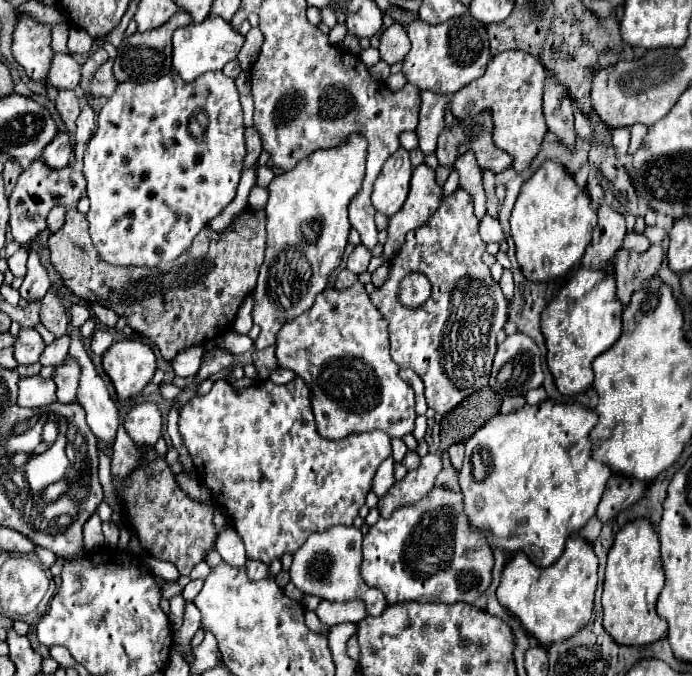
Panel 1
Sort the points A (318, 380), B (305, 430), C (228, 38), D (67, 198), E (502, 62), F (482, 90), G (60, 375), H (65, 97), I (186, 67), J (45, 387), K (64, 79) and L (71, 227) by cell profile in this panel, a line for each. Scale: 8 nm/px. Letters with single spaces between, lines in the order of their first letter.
A
B
C I
D
E F
G
H
J
K
L

